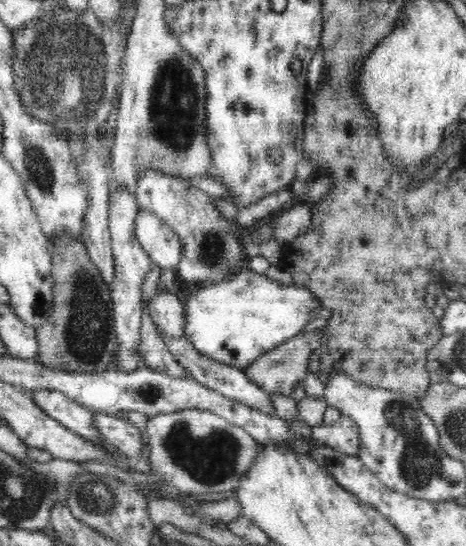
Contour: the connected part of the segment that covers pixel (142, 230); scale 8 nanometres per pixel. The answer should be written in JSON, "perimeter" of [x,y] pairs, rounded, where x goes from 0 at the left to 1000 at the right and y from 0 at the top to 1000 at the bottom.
{"perimeter":[[[298,385],[290,401],[292,436],[324,478],[352,493],[380,491],[391,471],[391,443],[373,418],[322,385]]]}

